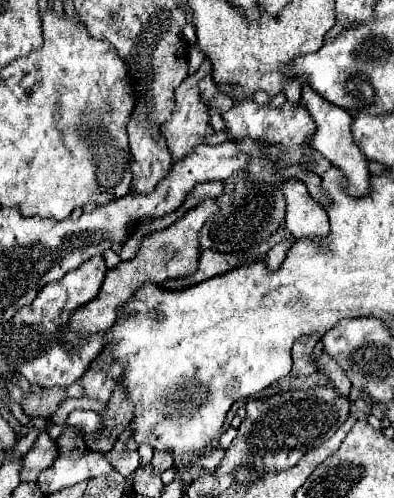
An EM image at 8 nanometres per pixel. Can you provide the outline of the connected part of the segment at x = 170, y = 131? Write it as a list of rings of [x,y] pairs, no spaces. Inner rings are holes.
[[[204,60],[204,62],[202,62],[202,68],[200,68],[196,74],[188,76],[188,78],[176,88],[176,92],[174,92],[174,94],[176,94],[176,106],[174,106],[172,118],[162,124],[162,134],[164,134],[164,138],[166,138],[166,144],[168,144],[168,150],[170,150],[174,162],[176,162],[176,160],[182,160],[194,146],[202,144],[202,140],[204,140],[206,134],[212,134],[212,132],[214,132],[212,126],[210,126],[210,122],[208,122],[208,108],[206,108],[204,102],[200,100],[200,92],[198,92],[198,80],[200,80],[204,74],[208,74],[208,72],[210,72],[210,64]]]

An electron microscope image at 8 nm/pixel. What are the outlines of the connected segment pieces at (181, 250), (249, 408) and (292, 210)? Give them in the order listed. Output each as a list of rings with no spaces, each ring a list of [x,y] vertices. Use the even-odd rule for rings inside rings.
[[[208,198],[202,204],[198,204],[196,208],[192,208],[190,212],[186,212],[172,226],[146,236],[142,240],[142,246],[140,246],[134,260],[120,262],[118,268],[106,272],[106,278],[104,278],[104,284],[102,284],[98,298],[94,298],[92,302],[88,302],[86,306],[82,306],[74,312],[74,316],[70,318],[70,322],[72,322],[70,328],[76,332],[100,332],[100,330],[106,332],[116,322],[118,306],[126,304],[138,292],[138,288],[142,288],[146,282],[162,284],[164,280],[170,280],[170,278],[190,276],[194,272],[194,268],[198,268],[198,256],[200,256],[198,232],[200,232],[200,226],[214,212],[216,212],[216,200]]]
[[[332,384],[316,386],[310,390],[292,390],[284,396],[250,400],[246,404],[246,418],[238,428],[238,436],[232,440],[226,456],[222,458],[218,472],[232,472],[236,482],[258,480],[266,472],[256,470],[286,470],[314,446],[326,442],[348,418],[350,398],[336,392]]]
[[[290,180],[284,184],[286,196],[286,228],[296,240],[324,240],[328,230],[328,216],[320,204],[312,200],[302,182]]]

